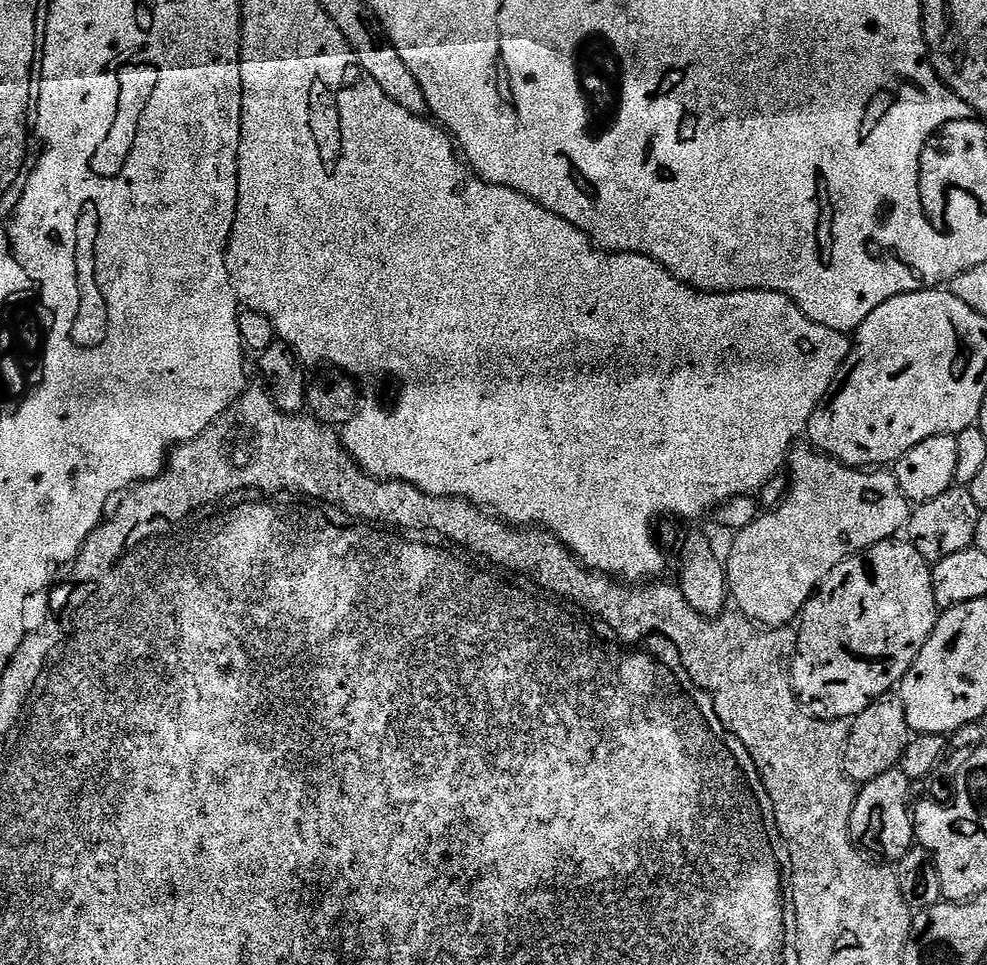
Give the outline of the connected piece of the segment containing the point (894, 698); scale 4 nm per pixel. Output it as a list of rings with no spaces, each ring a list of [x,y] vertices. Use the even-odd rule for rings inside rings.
[[[899,691],[882,694],[882,698],[870,702],[870,706],[866,706],[866,710],[862,710],[862,714],[858,714],[851,721],[848,741],[844,743],[844,772],[857,785],[868,784],[872,779],[899,765],[909,741],[906,706],[902,706]]]

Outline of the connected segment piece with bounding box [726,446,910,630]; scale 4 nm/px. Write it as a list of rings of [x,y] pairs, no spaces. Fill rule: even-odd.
[[[793,447],[790,459],[787,461],[787,471],[792,471],[792,485],[788,488],[788,493],[784,496],[784,501],[777,506],[773,512],[766,511],[760,514],[756,520],[750,522],[744,529],[737,531],[732,544],[732,549],[726,555],[726,571],[728,574],[728,591],[731,599],[736,600],[736,604],[741,613],[749,620],[771,630],[791,625],[800,615],[800,611],[806,606],[806,602],[815,593],[816,589],[823,584],[824,579],[834,571],[847,556],[857,556],[859,552],[865,552],[870,546],[874,546],[883,540],[890,540],[899,537],[905,531],[908,517],[910,515],[910,501],[902,494],[898,486],[895,475],[888,470],[865,470],[862,468],[850,468],[847,464],[841,464],[839,460],[833,460],[831,456],[811,447]]]

